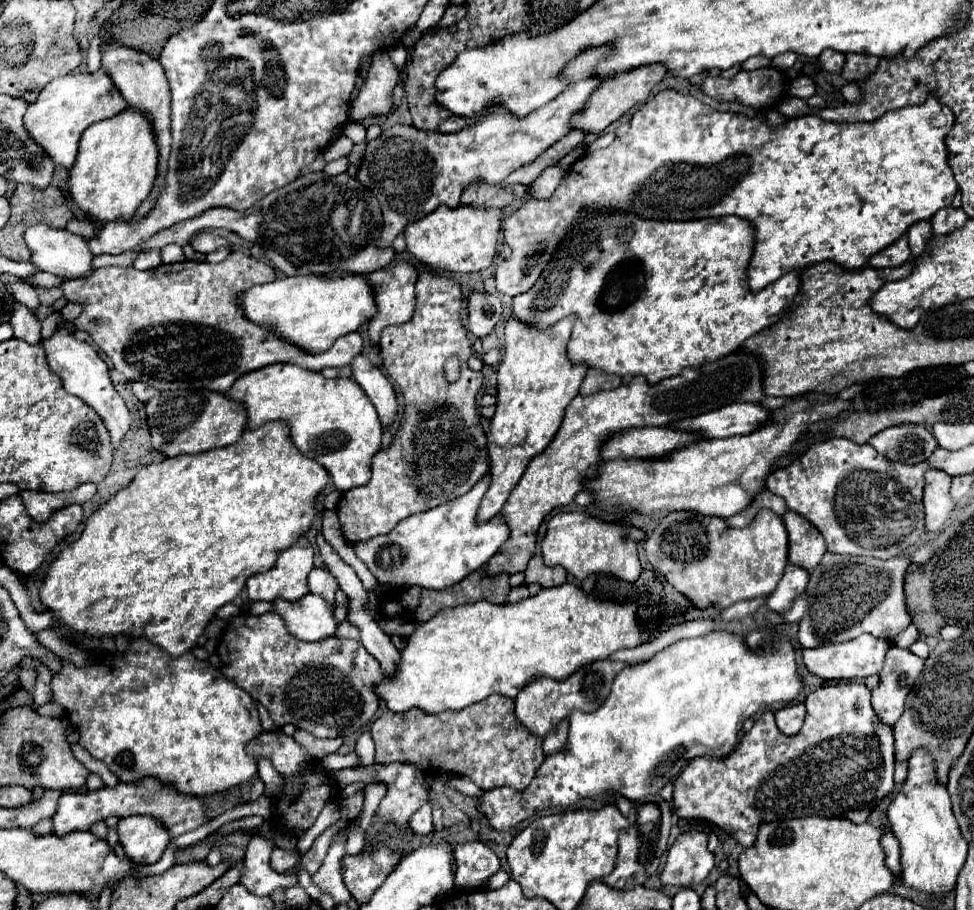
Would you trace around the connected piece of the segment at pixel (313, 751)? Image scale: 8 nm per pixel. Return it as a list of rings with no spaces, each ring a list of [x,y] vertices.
[[[297,729],[295,735],[293,735],[293,739],[295,739],[305,751],[309,751],[309,755],[311,755],[313,759],[323,759],[325,755],[335,753],[335,751],[341,747],[341,743],[343,743],[343,739],[317,739],[317,737],[309,735],[309,733],[303,731],[303,729]]]

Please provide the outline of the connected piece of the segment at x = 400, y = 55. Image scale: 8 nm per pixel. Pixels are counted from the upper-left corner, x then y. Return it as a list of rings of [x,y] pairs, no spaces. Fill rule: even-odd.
[[[399,43],[397,47],[393,47],[393,49],[389,49],[389,51],[391,51],[391,61],[393,61],[393,65],[395,65],[397,69],[404,67],[407,59],[407,49]]]

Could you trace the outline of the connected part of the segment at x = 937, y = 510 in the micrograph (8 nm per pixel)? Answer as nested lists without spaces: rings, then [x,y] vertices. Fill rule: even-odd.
[[[931,469],[925,475],[923,505],[925,505],[925,529],[939,531],[947,521],[955,505],[949,499],[951,477],[945,471]]]

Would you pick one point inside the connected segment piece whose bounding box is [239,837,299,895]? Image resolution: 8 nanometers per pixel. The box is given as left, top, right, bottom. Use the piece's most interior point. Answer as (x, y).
(259, 878)

